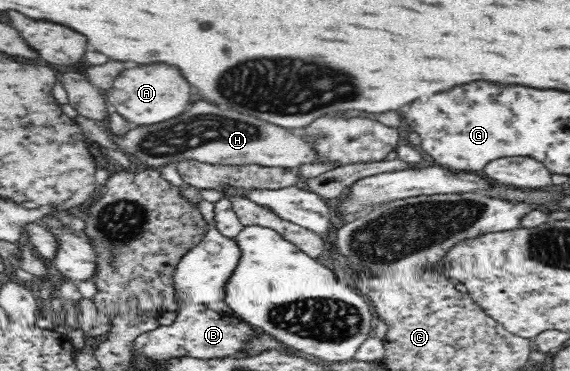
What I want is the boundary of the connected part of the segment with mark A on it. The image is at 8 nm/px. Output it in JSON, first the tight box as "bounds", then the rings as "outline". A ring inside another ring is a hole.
{"bounds":[106,65,191,127],"outline":[[[146,65],[122,71],[112,86],[106,90],[106,99],[134,127],[150,127],[173,120],[182,115],[190,104],[191,86],[182,81],[178,69],[166,69],[166,65]]]}

